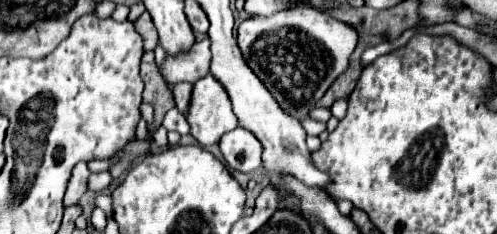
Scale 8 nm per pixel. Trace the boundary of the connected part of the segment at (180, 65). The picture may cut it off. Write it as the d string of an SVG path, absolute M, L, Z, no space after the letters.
M204 38L202 42L196 42L188 54L166 56L166 62L160 66L160 72L164 80L168 80L168 84L176 84L176 82L194 84L196 80L208 74L210 62L212 62L210 38Z

